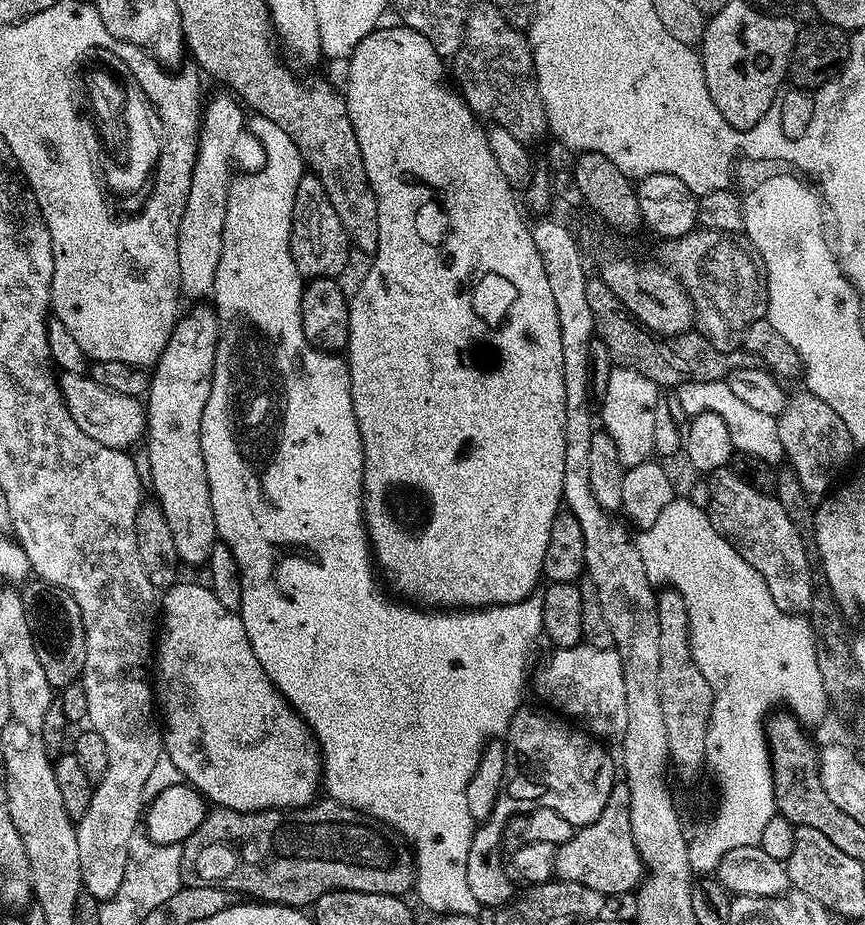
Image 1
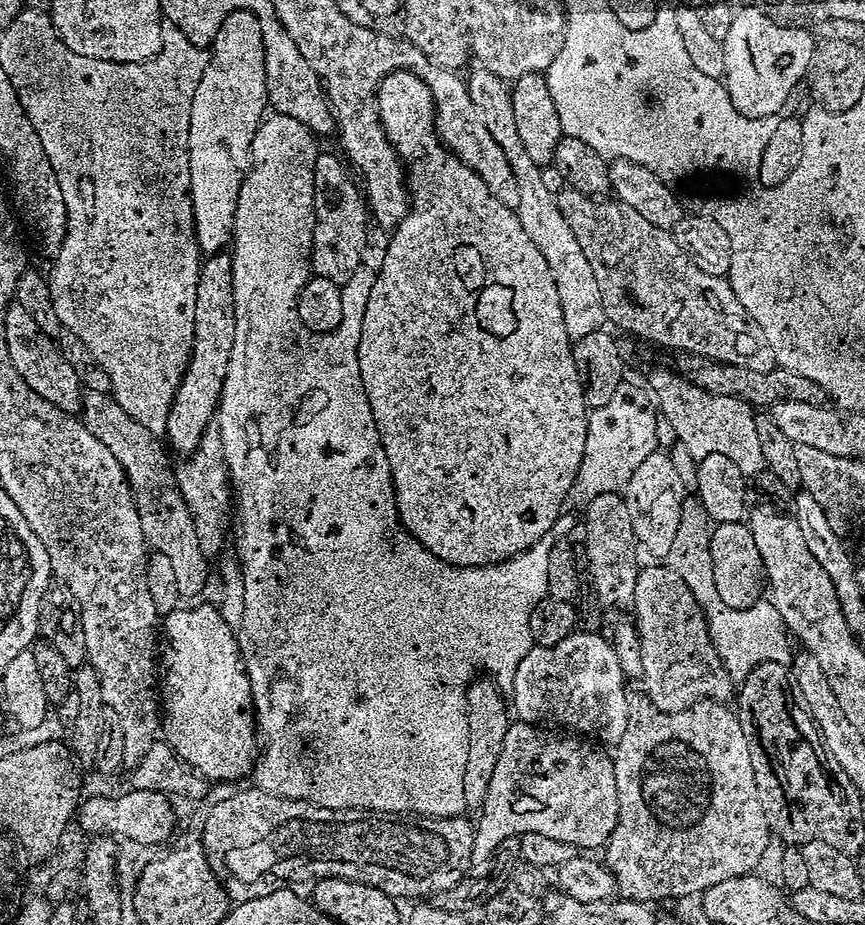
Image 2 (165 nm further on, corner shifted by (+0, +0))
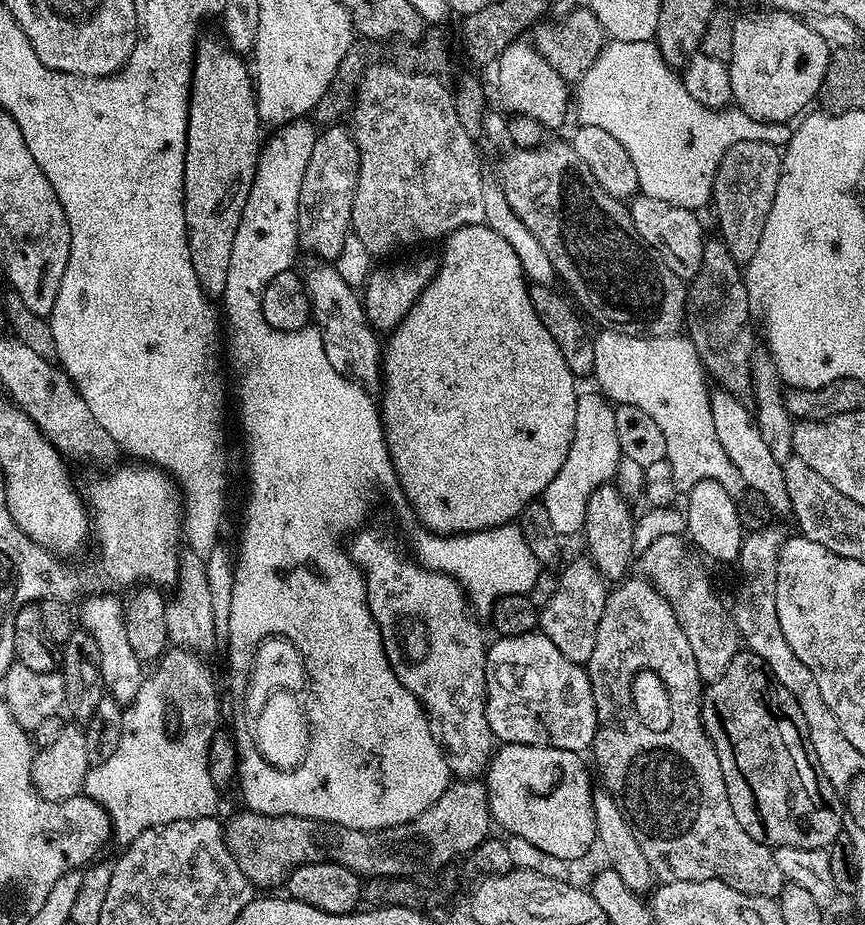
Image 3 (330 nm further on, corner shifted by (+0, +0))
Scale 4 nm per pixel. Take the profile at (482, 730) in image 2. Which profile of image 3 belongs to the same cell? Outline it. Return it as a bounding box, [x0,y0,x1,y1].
[350,528,494,780]

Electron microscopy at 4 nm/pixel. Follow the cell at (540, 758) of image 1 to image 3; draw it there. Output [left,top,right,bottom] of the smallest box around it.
[484,743,597,864]

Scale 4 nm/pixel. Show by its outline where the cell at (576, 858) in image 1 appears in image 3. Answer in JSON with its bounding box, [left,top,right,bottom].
[586,575,786,897]

